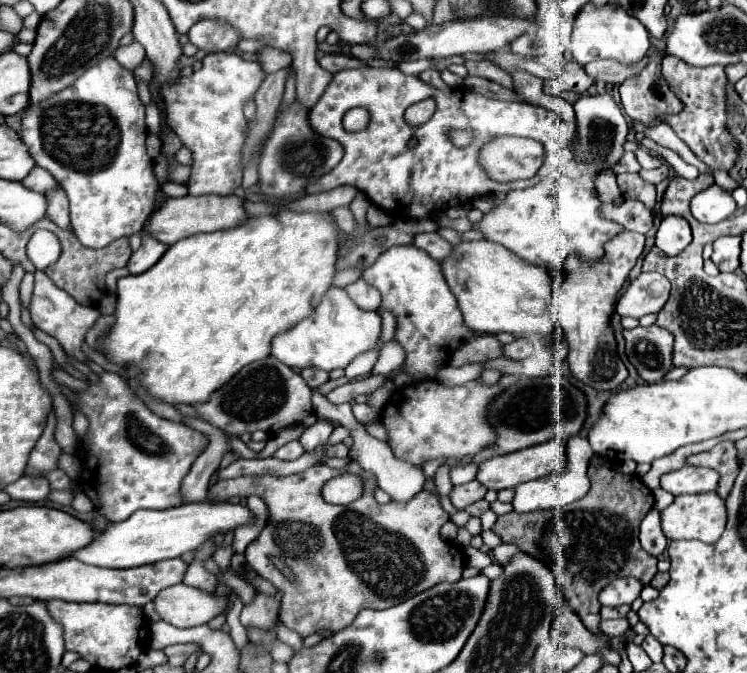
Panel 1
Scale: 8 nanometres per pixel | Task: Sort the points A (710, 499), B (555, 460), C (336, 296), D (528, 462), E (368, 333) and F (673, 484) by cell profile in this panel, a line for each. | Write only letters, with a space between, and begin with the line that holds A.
A
B D
C E
F

